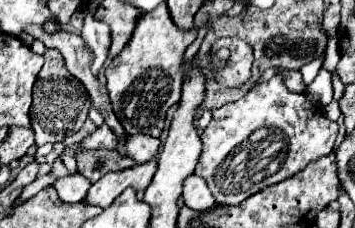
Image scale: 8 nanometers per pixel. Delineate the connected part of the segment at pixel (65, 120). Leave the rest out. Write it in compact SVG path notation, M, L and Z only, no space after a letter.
M46 50L44 54L44 66L38 74L38 80L34 84L34 102L30 108L30 122L32 130L36 134L36 146L42 146L46 142L64 142L66 136L78 132L88 118L90 110L90 96L86 94L80 80L76 80L64 66L64 58L58 50Z

